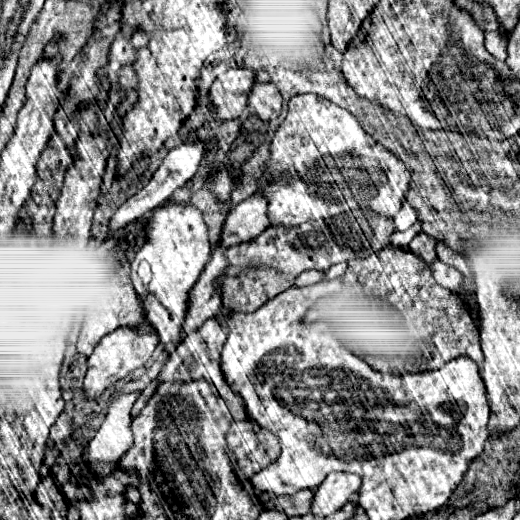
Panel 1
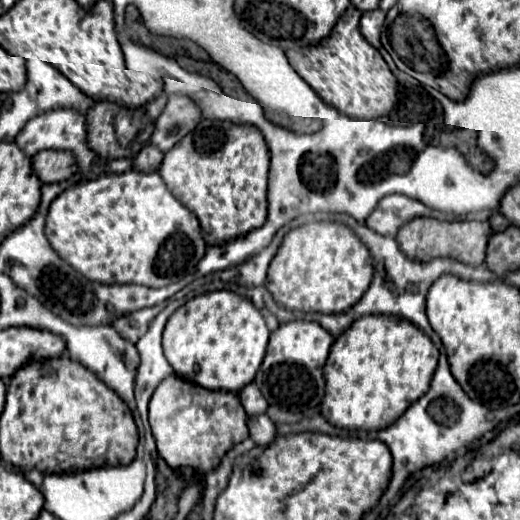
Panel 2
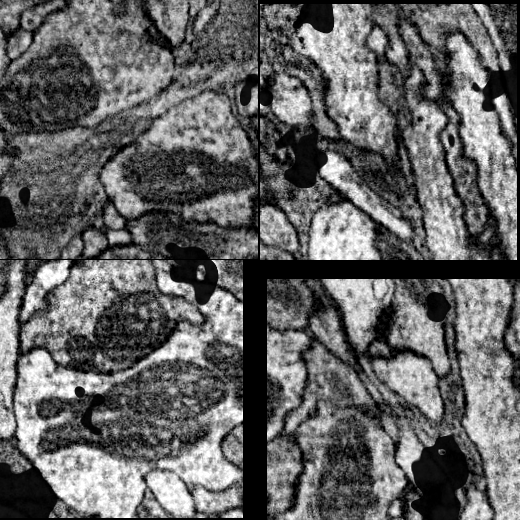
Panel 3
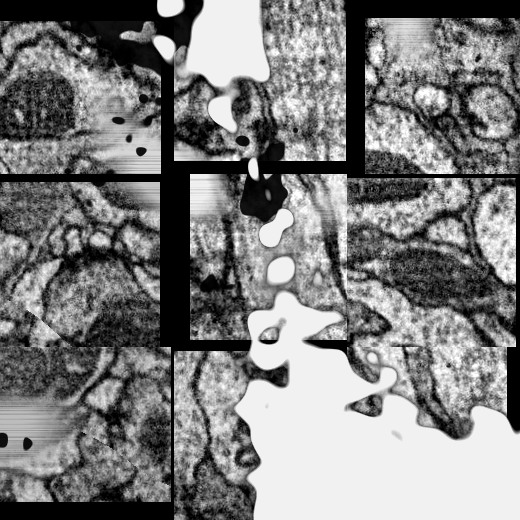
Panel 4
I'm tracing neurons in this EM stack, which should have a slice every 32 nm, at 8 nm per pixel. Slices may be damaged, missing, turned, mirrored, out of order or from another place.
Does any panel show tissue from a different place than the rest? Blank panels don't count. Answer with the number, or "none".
2

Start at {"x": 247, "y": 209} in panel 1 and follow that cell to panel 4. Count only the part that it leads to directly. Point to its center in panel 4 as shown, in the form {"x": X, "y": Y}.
{"x": 451, "y": 230}

